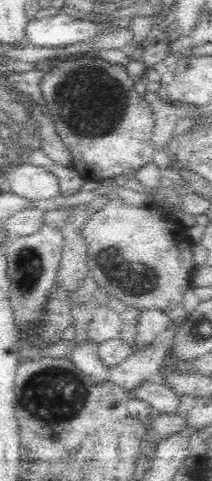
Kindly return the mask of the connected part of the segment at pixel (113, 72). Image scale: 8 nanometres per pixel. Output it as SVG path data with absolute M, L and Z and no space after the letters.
M88 54L71 56L72 59L52 59L54 64L45 66L40 80L41 94L44 97L47 113L55 125L60 139L71 153L71 167L84 180L113 182L122 174L134 175L144 165L155 158L152 147L154 114L146 98L135 90L136 78L128 74L126 65L110 63L102 57Z

